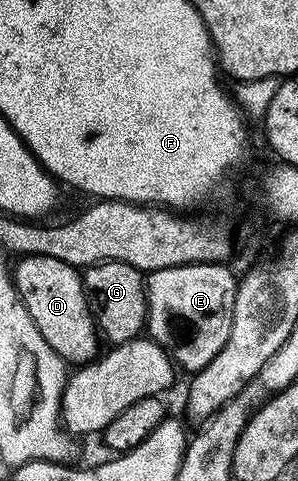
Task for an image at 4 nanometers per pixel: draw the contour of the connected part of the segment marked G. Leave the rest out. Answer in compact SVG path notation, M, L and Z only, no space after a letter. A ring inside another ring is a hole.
M110 261L109 263L93 263L92 266L83 268L82 278L92 318L96 320L99 334L107 342L109 339L109 344L125 343L137 338L145 330L148 322L145 272L139 271L134 265L126 265L122 261Z

